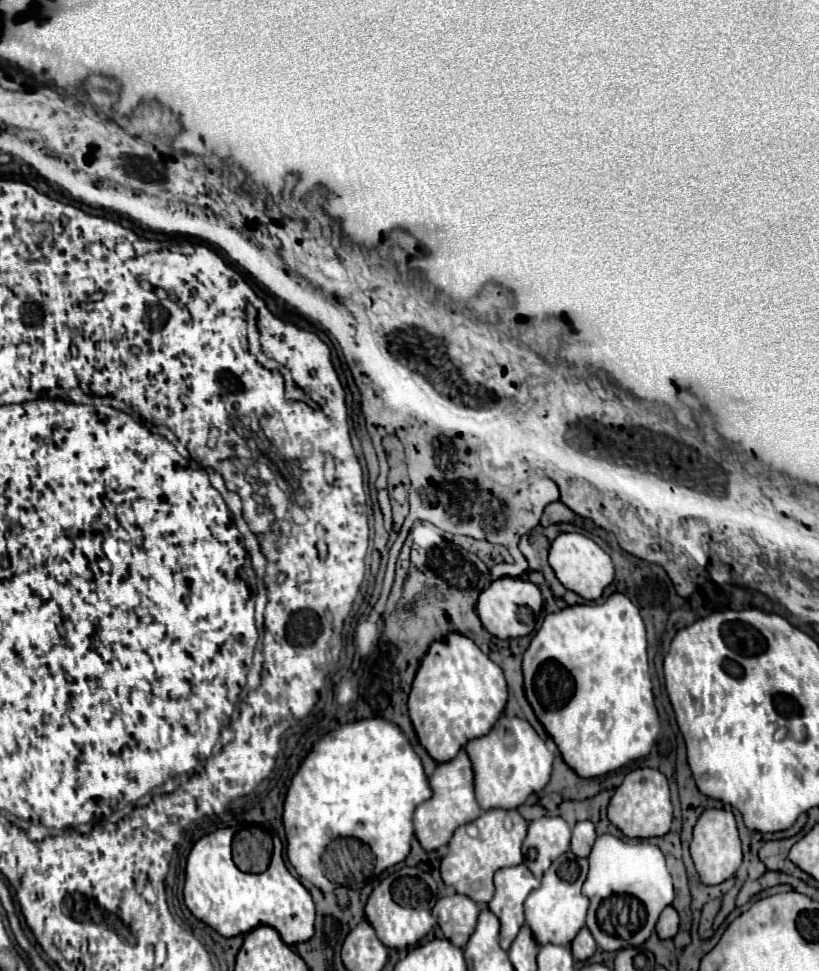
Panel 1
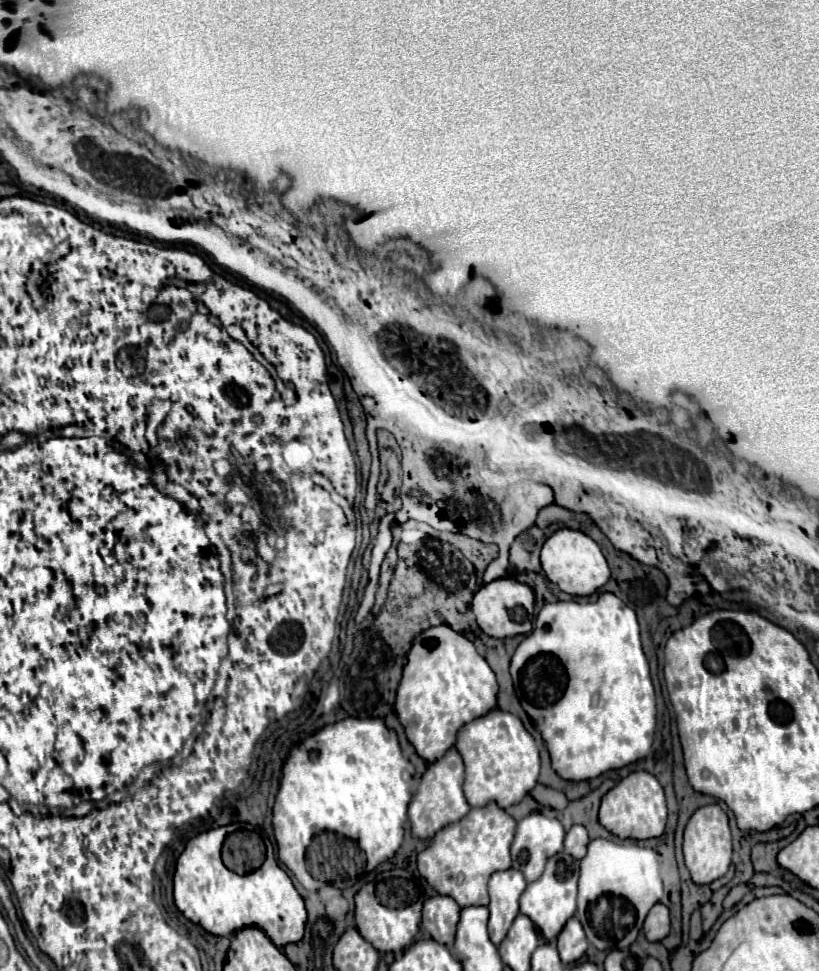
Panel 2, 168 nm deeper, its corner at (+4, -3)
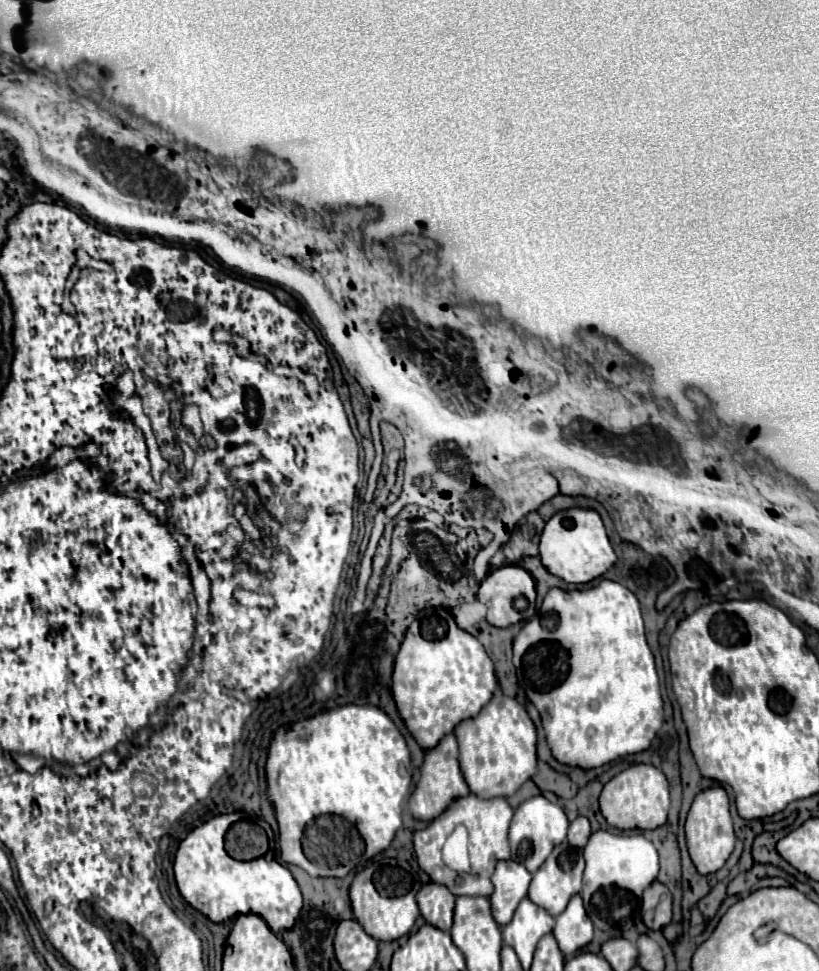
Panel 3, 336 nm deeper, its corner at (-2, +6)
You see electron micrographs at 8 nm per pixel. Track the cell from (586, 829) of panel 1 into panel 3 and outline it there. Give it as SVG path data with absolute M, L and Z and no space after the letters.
M576 817L568 829L568 843L574 847L584 847L586 841L590 839L590 835L592 835L590 821L586 817Z

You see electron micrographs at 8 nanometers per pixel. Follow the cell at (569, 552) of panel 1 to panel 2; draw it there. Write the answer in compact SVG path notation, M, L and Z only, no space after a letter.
M562 528L554 532L542 546L542 570L550 582L554 582L562 592L572 596L592 596L610 580L610 568L598 548L598 544L582 532Z

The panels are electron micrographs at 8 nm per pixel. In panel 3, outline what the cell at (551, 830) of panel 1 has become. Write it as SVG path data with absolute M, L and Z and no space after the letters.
M544 795L526 799L524 803L520 803L516 807L510 829L508 829L508 843L510 843L510 851L512 851L510 859L518 861L530 873L534 873L546 861L546 857L552 853L552 849L566 839L568 825L570 825L570 821L566 819L562 807L550 803Z

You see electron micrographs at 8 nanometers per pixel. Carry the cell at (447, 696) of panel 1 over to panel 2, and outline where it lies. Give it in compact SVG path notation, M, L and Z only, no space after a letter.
M436 626L416 636L408 652L408 662L404 666L404 676L400 680L396 696L396 714L406 730L408 742L416 748L418 756L424 758L426 762L436 762L446 754L446 750L454 746L456 734L464 724L496 708L496 694L498 694L496 674L488 666L488 662L476 652L474 644L466 636L454 632L450 626Z

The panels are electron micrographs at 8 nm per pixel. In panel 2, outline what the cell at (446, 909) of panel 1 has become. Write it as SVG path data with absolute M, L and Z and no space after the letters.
M434 896L424 902L422 928L440 944L452 948L460 922L460 906L450 896Z

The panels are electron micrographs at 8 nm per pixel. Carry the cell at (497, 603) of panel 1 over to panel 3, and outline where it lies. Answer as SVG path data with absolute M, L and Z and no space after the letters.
M504 565L500 569L492 569L486 579L480 583L478 601L486 605L486 621L494 627L510 627L514 623L526 621L536 613L536 587L532 575L518 565Z

